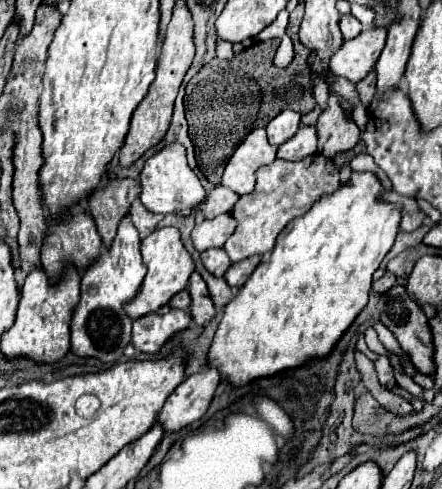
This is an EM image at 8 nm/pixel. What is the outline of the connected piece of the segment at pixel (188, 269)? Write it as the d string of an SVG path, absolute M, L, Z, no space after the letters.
M162 227L162 229L156 229L152 235L148 235L142 241L142 257L148 267L148 275L146 275L136 299L126 305L126 313L132 319L144 317L144 313L154 313L160 307L164 307L176 293L186 289L188 279L194 271L194 261L192 261L190 253L186 251L186 247L182 245L180 231L176 227Z

